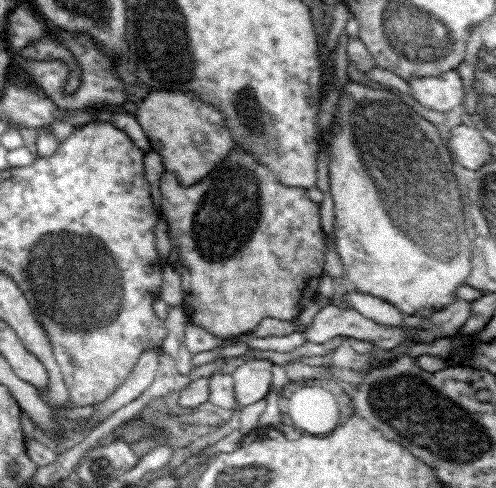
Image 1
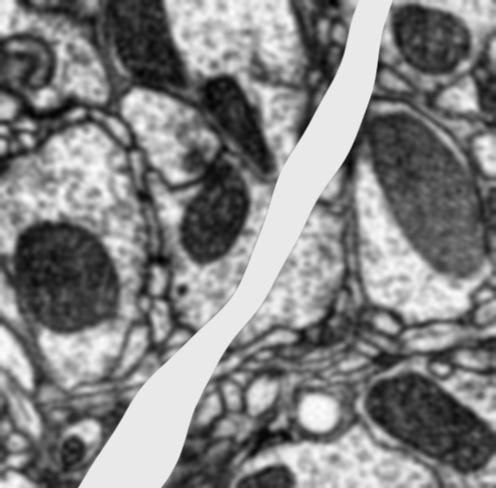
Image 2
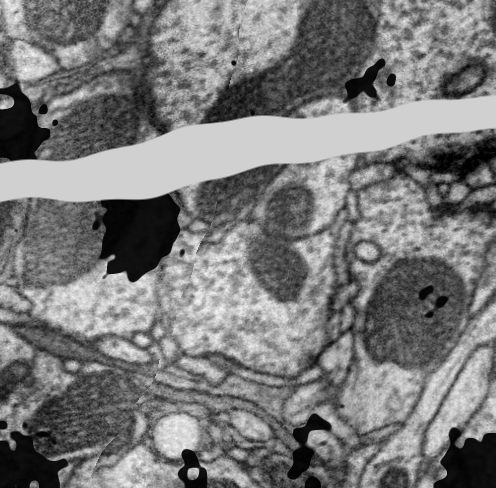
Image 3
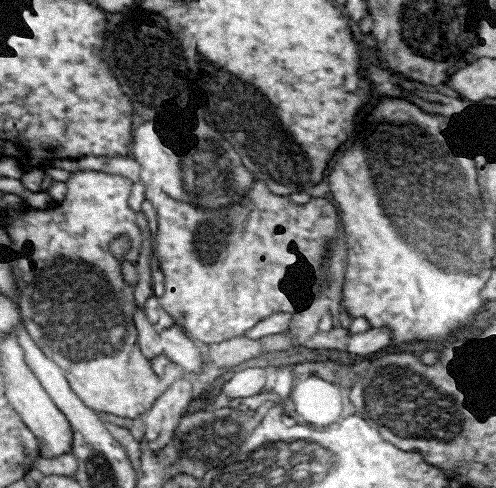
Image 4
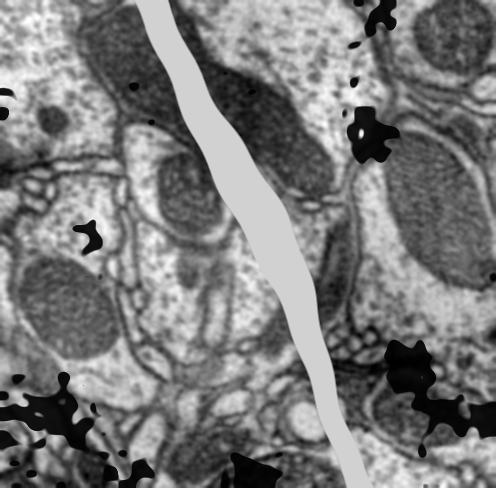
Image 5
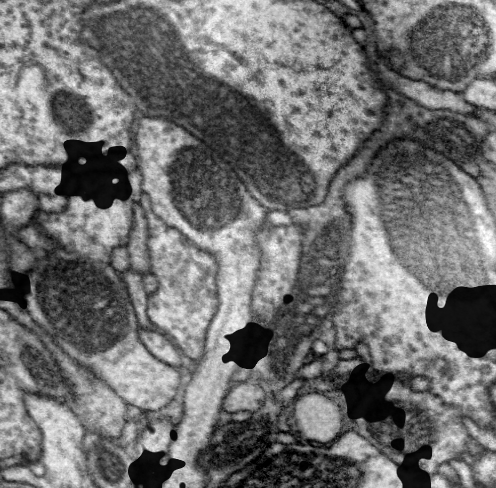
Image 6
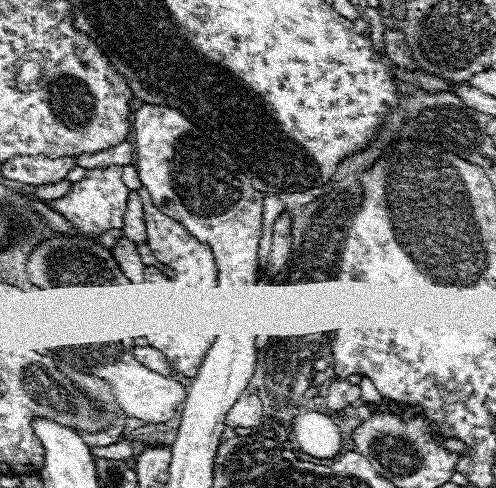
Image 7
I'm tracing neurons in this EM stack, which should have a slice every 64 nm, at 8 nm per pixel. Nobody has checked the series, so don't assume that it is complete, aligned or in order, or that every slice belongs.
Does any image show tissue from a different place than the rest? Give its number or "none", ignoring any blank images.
none

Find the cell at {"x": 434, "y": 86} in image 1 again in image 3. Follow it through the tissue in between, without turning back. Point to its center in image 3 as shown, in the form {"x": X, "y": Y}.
{"x": 28, "y": 64}

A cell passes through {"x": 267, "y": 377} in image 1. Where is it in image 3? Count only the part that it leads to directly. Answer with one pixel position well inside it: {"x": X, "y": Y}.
{"x": 251, "y": 428}

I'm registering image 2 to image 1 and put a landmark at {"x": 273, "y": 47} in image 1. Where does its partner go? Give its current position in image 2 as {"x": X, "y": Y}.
{"x": 250, "y": 35}

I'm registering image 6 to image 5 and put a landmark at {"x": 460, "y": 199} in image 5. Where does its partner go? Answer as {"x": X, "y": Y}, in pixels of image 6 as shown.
{"x": 450, "y": 204}

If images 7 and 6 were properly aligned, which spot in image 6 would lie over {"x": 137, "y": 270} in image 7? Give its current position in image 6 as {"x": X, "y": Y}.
{"x": 138, "y": 293}

